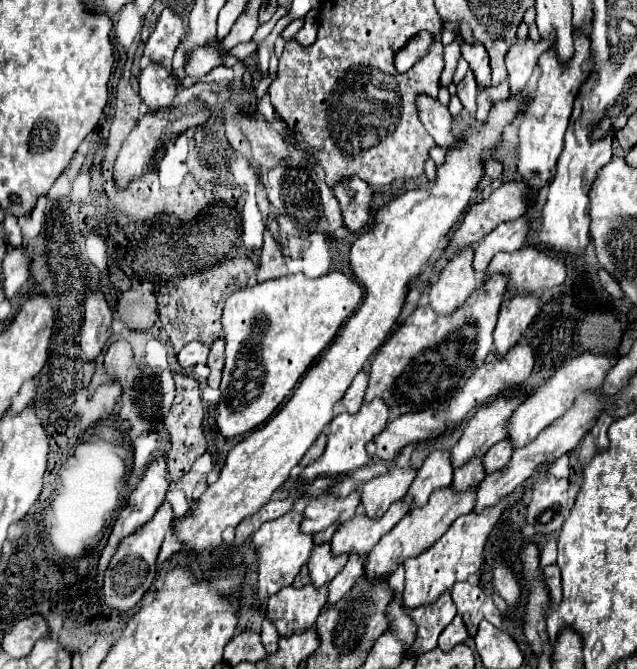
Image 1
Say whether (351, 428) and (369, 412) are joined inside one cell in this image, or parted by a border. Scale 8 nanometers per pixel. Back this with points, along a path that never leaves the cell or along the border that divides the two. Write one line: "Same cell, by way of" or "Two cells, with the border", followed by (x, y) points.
Same cell, by way of (361, 422)

